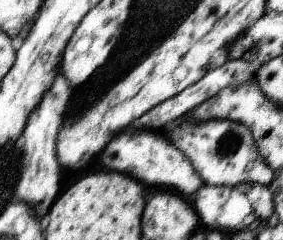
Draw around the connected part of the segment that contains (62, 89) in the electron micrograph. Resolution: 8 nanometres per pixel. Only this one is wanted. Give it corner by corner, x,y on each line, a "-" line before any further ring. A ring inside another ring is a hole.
61,64
59,70
51,86
51,89
45,94
40,104
33,110
28,117
27,125
23,130
24,143
24,174
22,180
18,184
18,200
22,200
25,205
30,205
38,219
45,221
50,205
60,195
58,192
58,163
55,144
57,141
56,134
58,128
61,128
62,112
64,107
68,107
70,96
74,92
74,88
65,80
65,76
61,72

